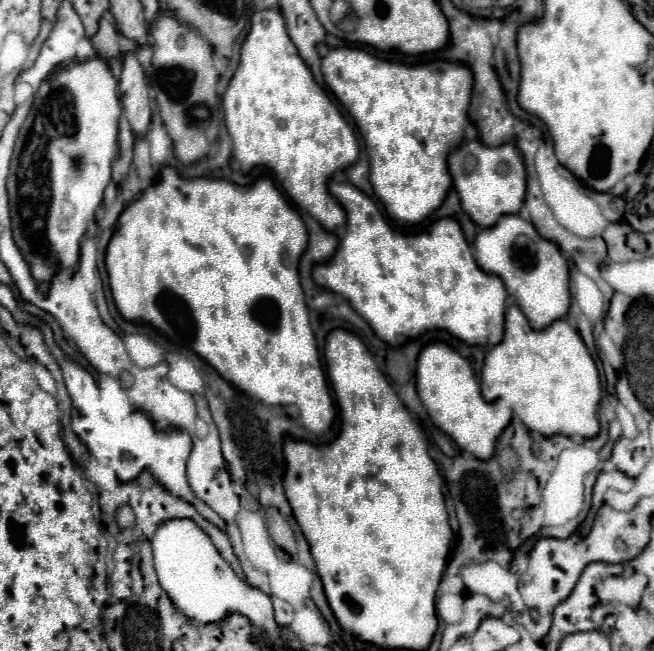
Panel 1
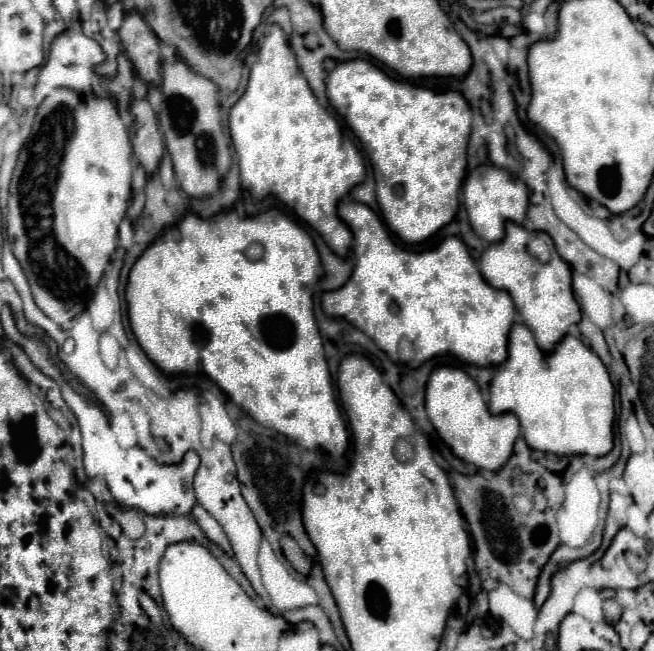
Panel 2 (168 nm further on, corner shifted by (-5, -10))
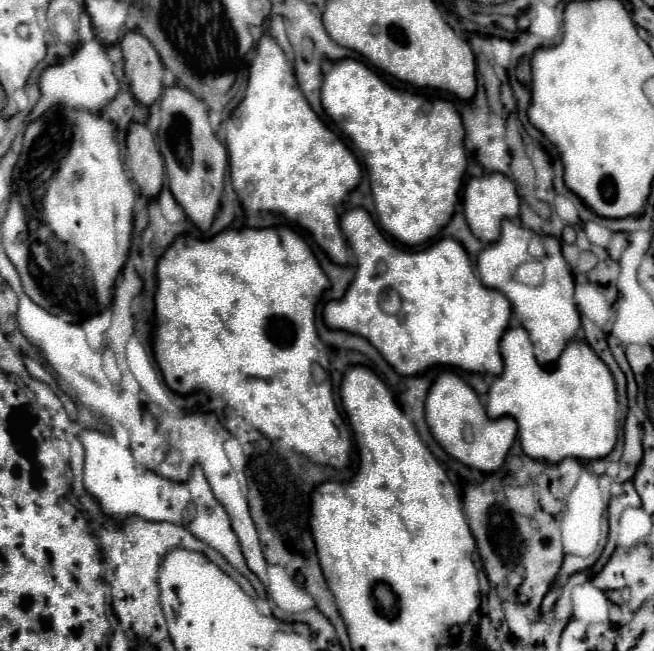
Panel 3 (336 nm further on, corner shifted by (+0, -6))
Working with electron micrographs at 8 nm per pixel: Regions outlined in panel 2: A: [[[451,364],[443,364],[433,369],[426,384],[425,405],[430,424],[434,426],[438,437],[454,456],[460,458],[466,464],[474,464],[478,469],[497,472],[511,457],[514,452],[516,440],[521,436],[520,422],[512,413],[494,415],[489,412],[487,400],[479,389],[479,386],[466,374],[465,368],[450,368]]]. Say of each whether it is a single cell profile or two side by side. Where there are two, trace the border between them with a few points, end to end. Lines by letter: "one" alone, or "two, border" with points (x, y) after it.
A: one

